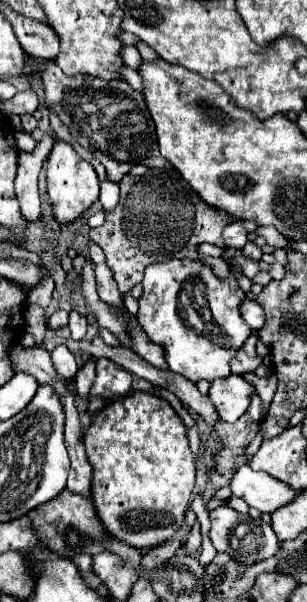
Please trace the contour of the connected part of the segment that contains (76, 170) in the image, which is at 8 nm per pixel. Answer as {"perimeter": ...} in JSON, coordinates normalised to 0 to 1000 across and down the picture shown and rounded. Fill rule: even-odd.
{"perimeter":[[[179,234],[173,251],[160,257],[153,271],[153,321],[166,331],[166,344],[179,354],[179,364],[199,374],[218,374],[244,364],[257,364],[322,327],[322,297],[296,271],[264,264],[244,248],[212,234]]]}

